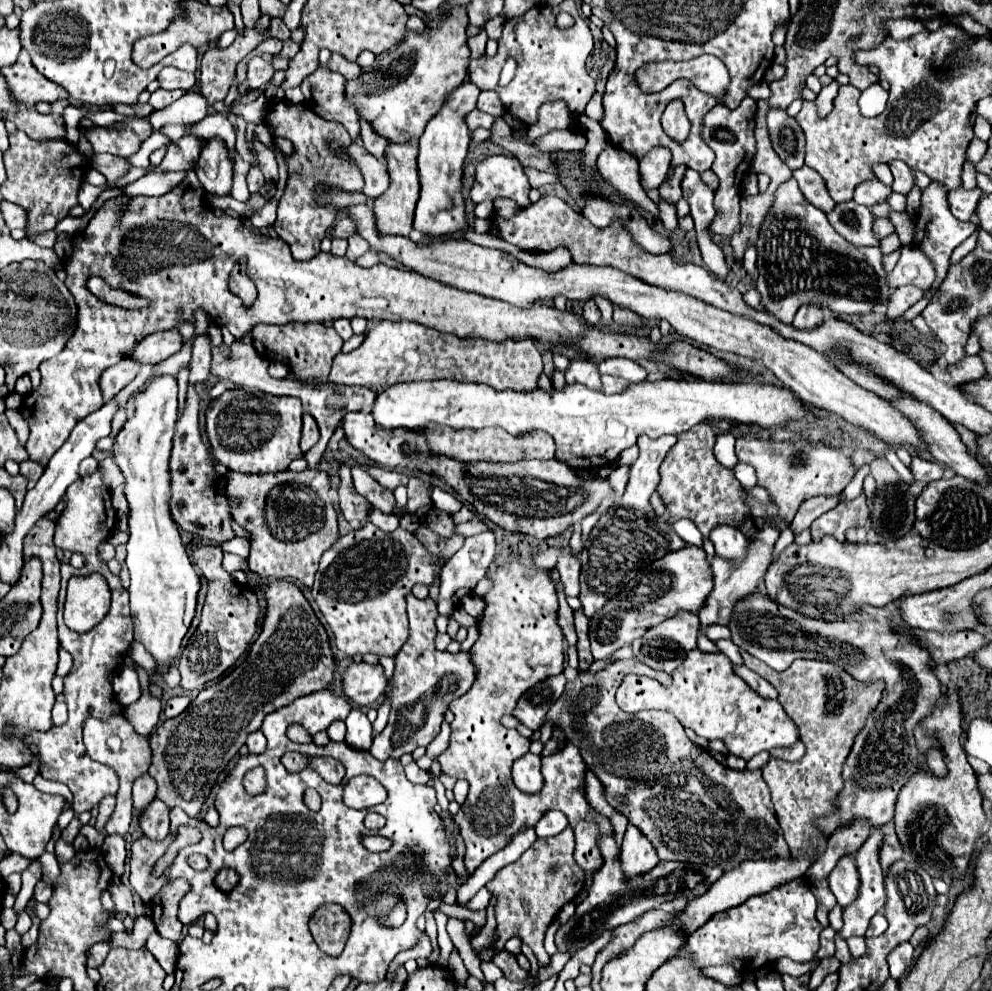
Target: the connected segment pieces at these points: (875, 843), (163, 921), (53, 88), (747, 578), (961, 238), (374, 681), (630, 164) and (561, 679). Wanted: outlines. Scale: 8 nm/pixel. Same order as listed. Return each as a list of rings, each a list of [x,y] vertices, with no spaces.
[[[875,826],[871,836],[867,838],[867,842],[863,842],[863,846],[855,854],[855,864],[857,864],[859,878],[861,878],[861,888],[859,888],[859,898],[843,910],[845,926],[841,928],[839,934],[845,940],[851,938],[851,936],[863,936],[867,926],[869,926],[869,920],[873,918],[873,914],[877,914],[879,908],[885,904],[885,886],[883,886],[883,874],[881,874],[881,866],[879,866],[879,850],[881,850],[881,844],[883,844],[885,836],[887,834],[885,834],[883,826]]]
[[[173,880],[169,886],[165,886],[151,902],[153,906],[153,922],[157,926],[157,932],[163,938],[169,938],[173,942],[183,940],[183,924],[179,922],[177,908],[183,894],[189,890],[189,884],[185,880]]]
[[[21,50],[19,60],[13,66],[1,68],[3,78],[7,78],[7,86],[11,90],[11,98],[15,98],[21,106],[35,108],[39,102],[55,102],[59,98],[69,98],[67,90],[59,84],[47,80],[31,62],[27,50]]]
[[[765,526],[763,530],[757,532],[757,536],[749,542],[749,556],[747,560],[737,568],[731,562],[723,560],[723,558],[713,558],[711,560],[711,568],[713,568],[713,576],[715,576],[715,586],[711,590],[711,594],[707,596],[707,602],[703,604],[703,608],[697,612],[699,622],[701,622],[701,634],[707,632],[707,628],[711,624],[727,624],[731,620],[731,614],[735,612],[735,602],[739,602],[739,598],[747,598],[747,594],[755,592],[759,582],[763,580],[763,574],[767,572],[769,560],[771,560],[771,550],[773,544],[779,536],[779,530],[773,526]]]
[[[933,182],[927,190],[923,190],[923,198],[921,198],[921,212],[917,218],[917,226],[915,226],[915,244],[933,260],[935,270],[937,270],[937,278],[935,278],[935,286],[939,286],[949,270],[949,256],[951,252],[963,244],[973,232],[975,232],[975,224],[973,222],[961,222],[957,220],[951,210],[949,210],[949,202],[947,202],[947,190],[939,184]]]
[[[351,664],[343,678],[343,694],[359,706],[369,706],[385,694],[387,684],[389,680],[381,664]]]
[[[609,144],[599,154],[597,168],[603,180],[609,182],[627,204],[645,210],[653,218],[659,218],[659,206],[645,194],[639,182],[639,162],[633,156]]]
[[[551,676],[543,682],[539,682],[537,686],[533,686],[531,690],[527,690],[517,708],[513,710],[513,716],[517,716],[525,726],[529,726],[531,730],[539,730],[547,710],[555,704],[555,700],[563,694],[565,688],[565,676]]]

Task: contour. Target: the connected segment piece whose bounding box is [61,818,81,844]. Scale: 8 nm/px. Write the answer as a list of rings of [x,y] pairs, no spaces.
[[[73,818],[73,820],[69,822],[69,826],[61,830],[61,838],[63,838],[67,844],[71,844],[73,838],[79,834],[79,828],[81,828],[81,822],[79,822],[77,818]]]

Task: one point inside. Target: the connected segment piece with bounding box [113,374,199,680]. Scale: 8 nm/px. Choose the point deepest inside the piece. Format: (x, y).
(164, 586)

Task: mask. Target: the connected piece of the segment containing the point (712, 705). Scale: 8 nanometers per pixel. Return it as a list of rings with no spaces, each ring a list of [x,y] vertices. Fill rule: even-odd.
[[[697,648],[687,654],[683,664],[673,672],[673,684],[663,688],[659,682],[647,680],[637,682],[635,674],[623,678],[621,690],[633,690],[633,702],[639,710],[665,710],[675,714],[675,718],[691,728],[695,734],[707,740],[723,740],[729,746],[729,752],[745,760],[753,758],[759,752],[769,752],[773,748],[791,748],[799,740],[799,728],[785,714],[783,706],[777,700],[765,700],[753,692],[743,678],[733,670],[733,664],[721,652],[703,654]]]

